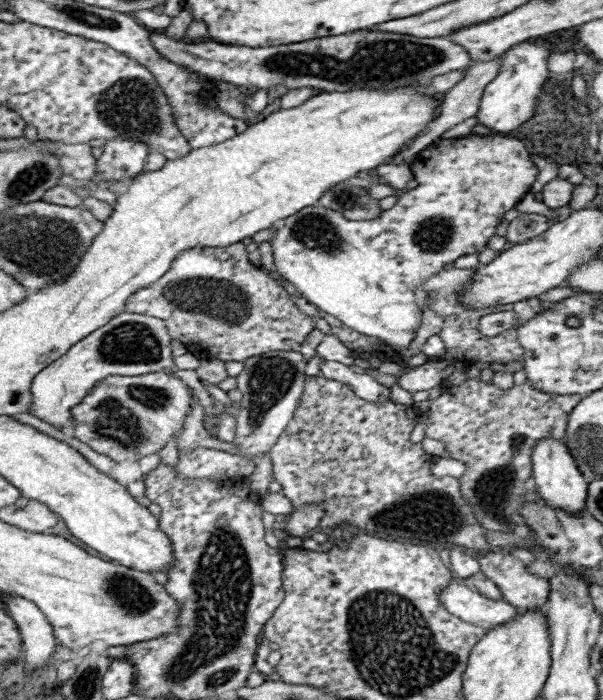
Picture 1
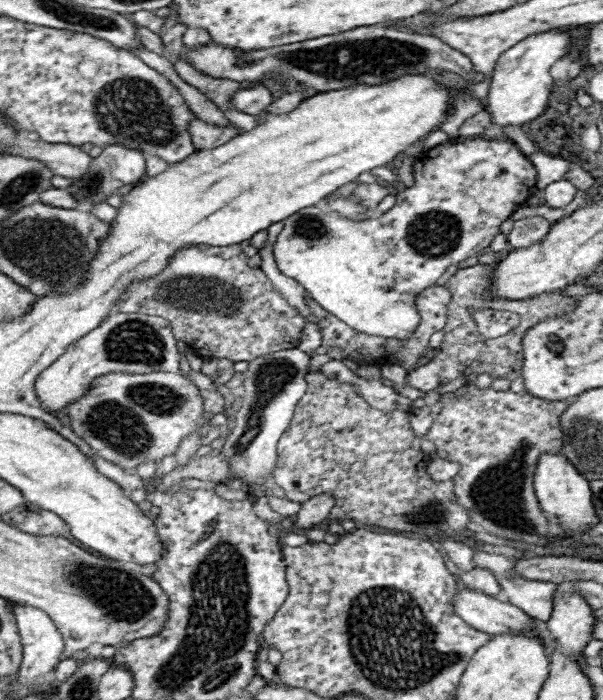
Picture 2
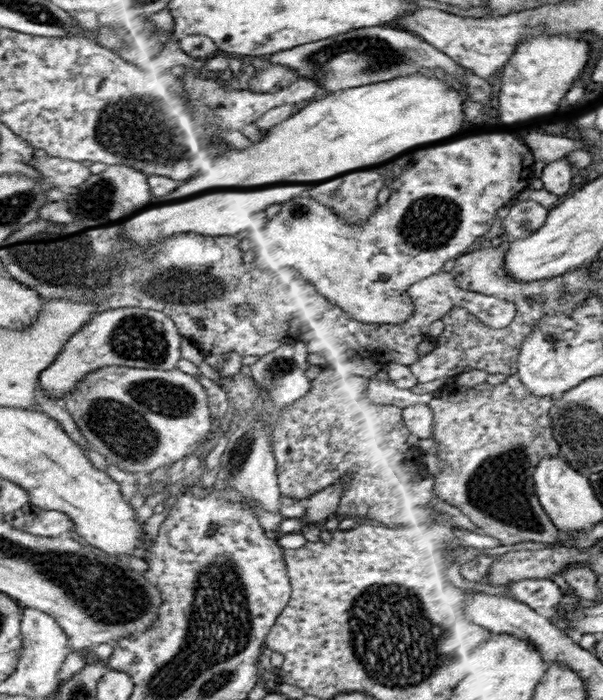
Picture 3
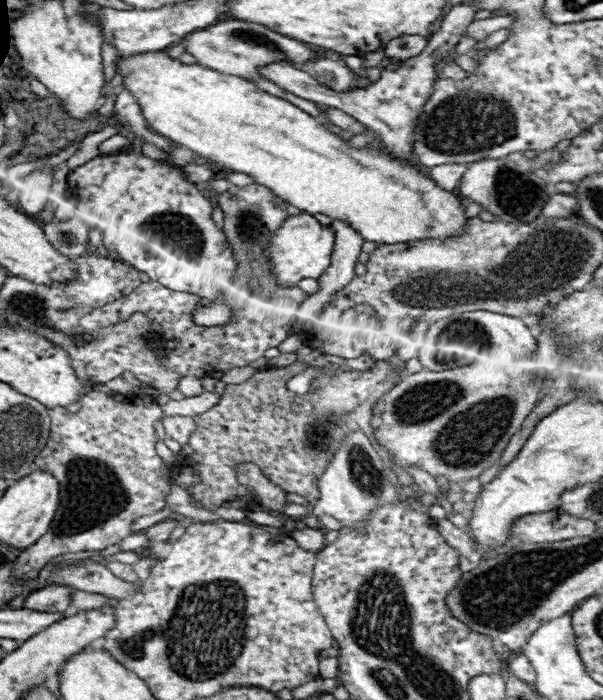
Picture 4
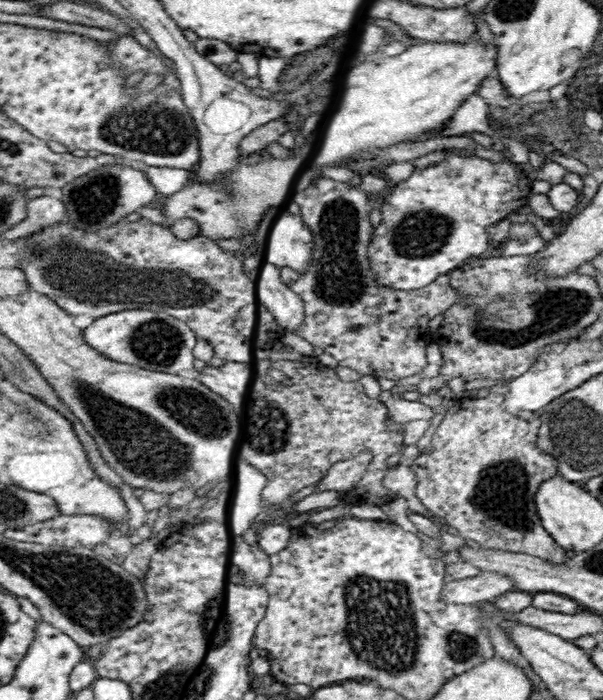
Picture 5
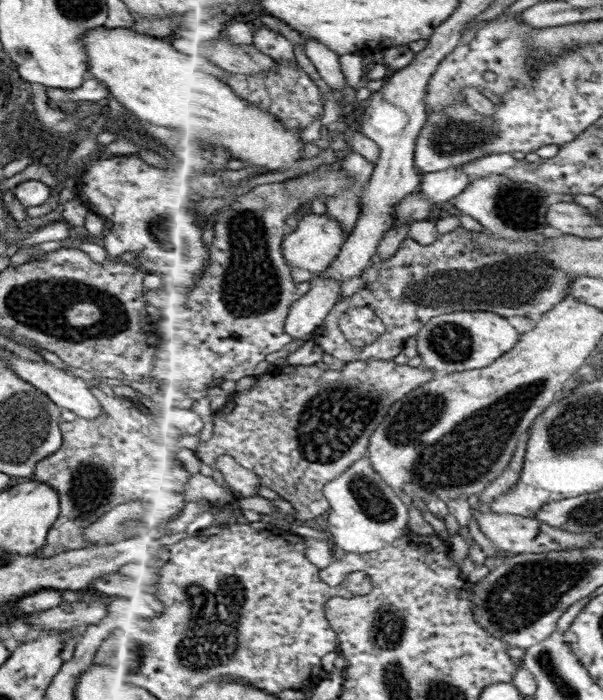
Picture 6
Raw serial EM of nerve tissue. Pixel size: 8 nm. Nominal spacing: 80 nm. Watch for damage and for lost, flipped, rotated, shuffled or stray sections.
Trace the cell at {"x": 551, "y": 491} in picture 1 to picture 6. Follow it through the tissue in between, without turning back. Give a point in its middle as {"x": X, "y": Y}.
{"x": 18, "y": 520}

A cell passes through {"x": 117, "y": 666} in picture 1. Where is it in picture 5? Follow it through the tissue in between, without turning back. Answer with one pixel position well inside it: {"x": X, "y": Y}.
{"x": 114, "y": 699}

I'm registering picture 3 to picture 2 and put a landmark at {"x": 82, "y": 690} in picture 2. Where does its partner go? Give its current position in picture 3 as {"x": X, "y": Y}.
{"x": 82, "y": 689}

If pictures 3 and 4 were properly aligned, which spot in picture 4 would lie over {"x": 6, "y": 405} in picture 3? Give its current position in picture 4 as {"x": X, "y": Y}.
{"x": 592, "y": 406}

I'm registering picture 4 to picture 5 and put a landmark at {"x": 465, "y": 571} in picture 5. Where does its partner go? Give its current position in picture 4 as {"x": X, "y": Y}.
{"x": 126, "y": 572}

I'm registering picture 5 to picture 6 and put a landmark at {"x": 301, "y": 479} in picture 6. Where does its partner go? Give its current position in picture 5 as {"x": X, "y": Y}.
{"x": 287, "y": 471}

